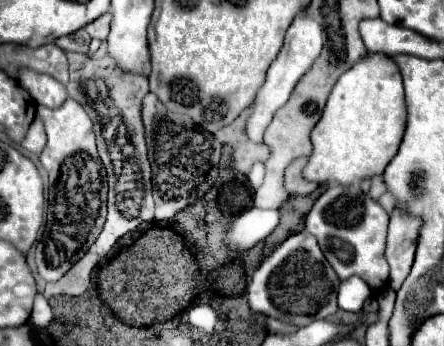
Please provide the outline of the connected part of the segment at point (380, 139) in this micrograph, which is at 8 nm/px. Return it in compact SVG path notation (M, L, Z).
M368 52L332 88L324 114L310 136L314 150L304 168L304 178L318 184L338 182L348 186L382 174L400 148L404 128L406 104L400 68L392 56Z

